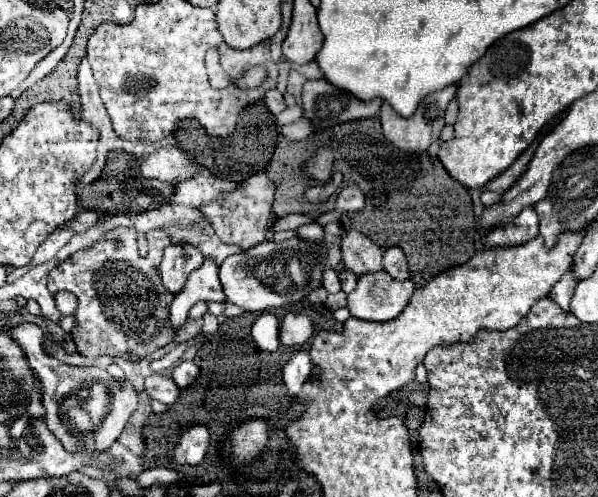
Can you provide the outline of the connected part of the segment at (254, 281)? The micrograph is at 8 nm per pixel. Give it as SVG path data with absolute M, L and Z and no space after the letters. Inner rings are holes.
M294 236L284 242L262 242L242 254L228 256L220 266L220 282L230 304L242 306L248 312L264 312L290 302L300 302L312 290L322 286L324 270L344 272L342 250L336 242L310 242Z

